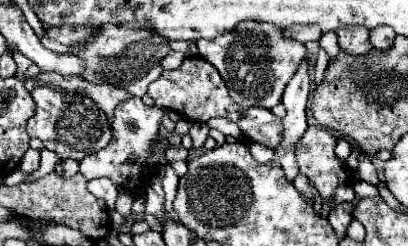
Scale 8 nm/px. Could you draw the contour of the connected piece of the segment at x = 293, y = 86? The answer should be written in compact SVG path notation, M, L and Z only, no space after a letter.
M306 59L298 67L296 75L288 83L282 103L286 107L286 117L284 117L284 137L282 143L276 149L276 157L272 159L274 163L280 163L280 159L292 149L298 139L306 133L308 123L306 123L306 103L308 103L308 93L310 93L310 77L308 77L308 67Z

